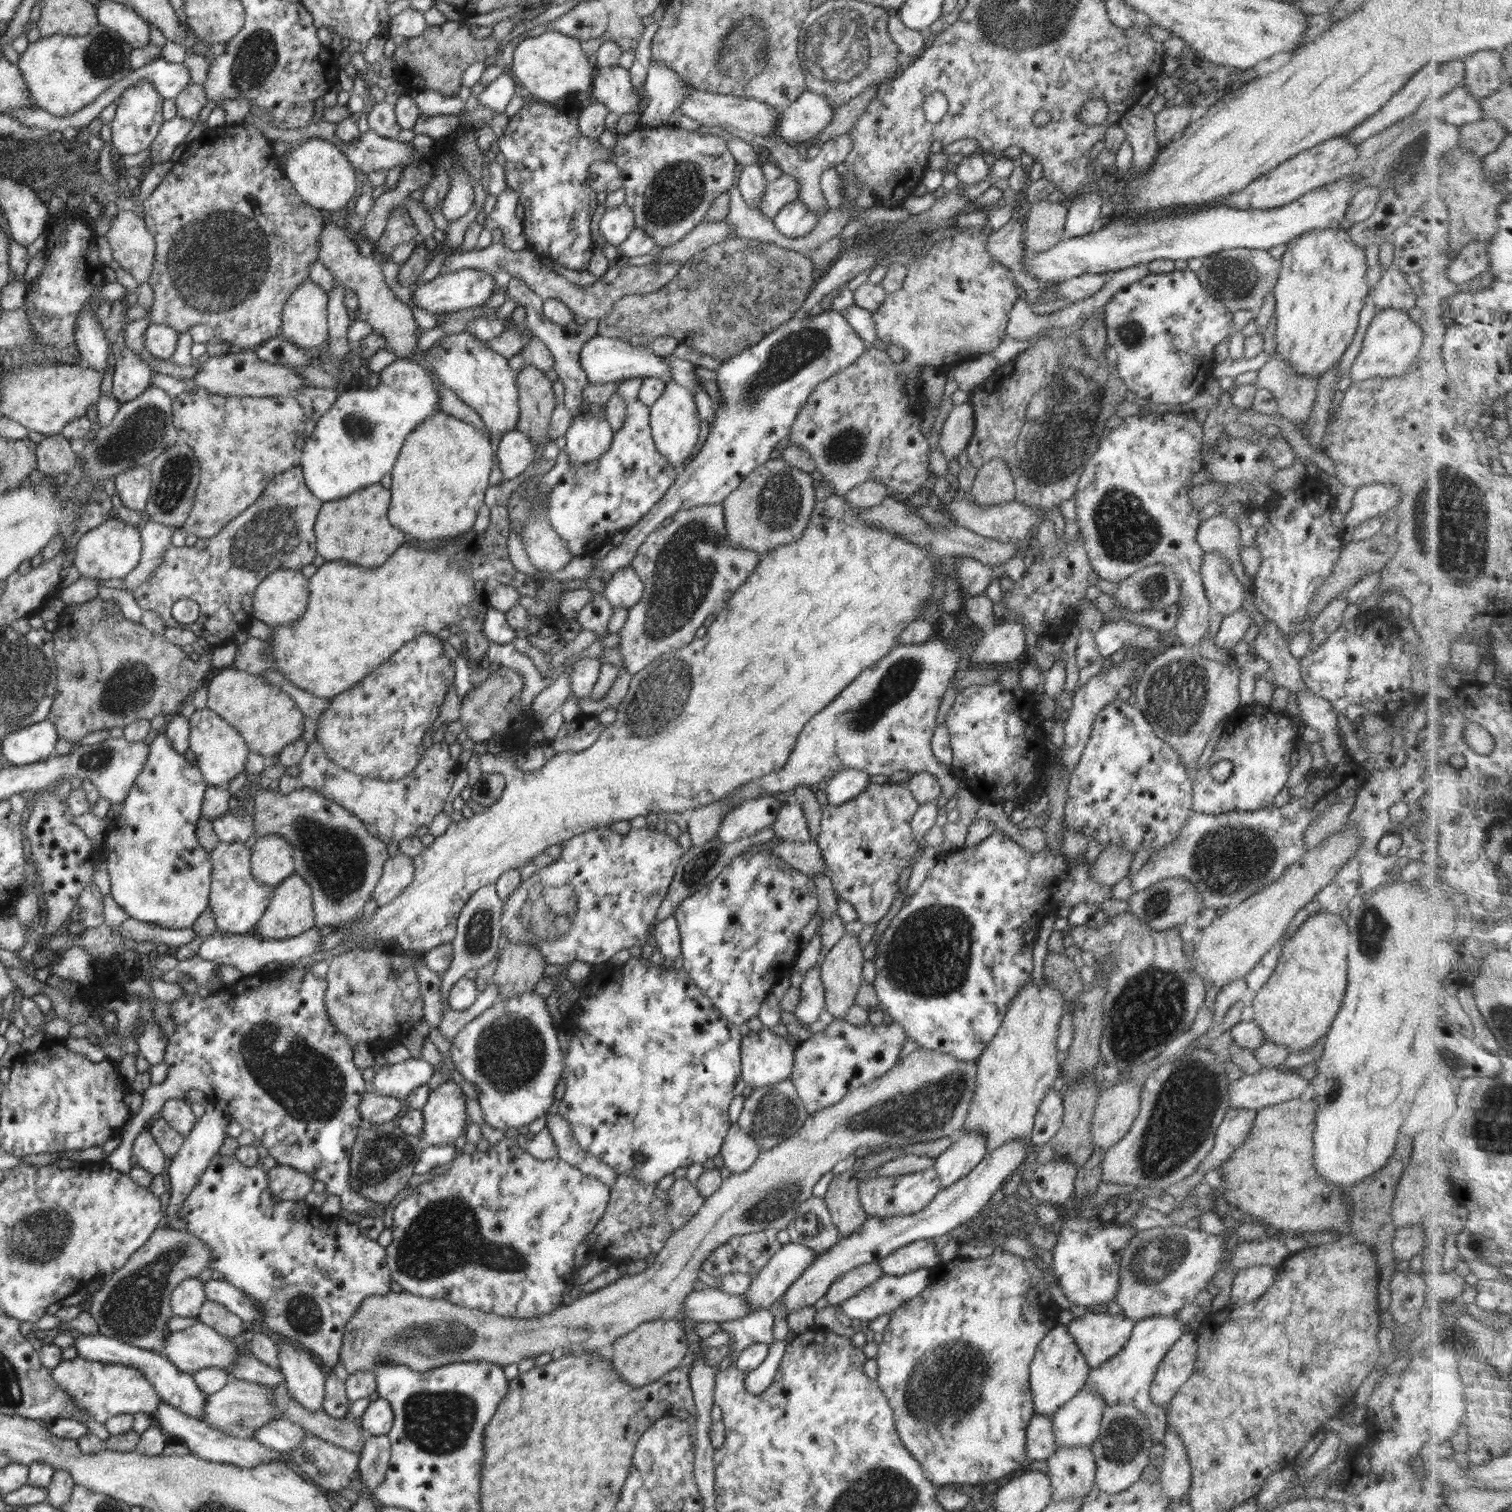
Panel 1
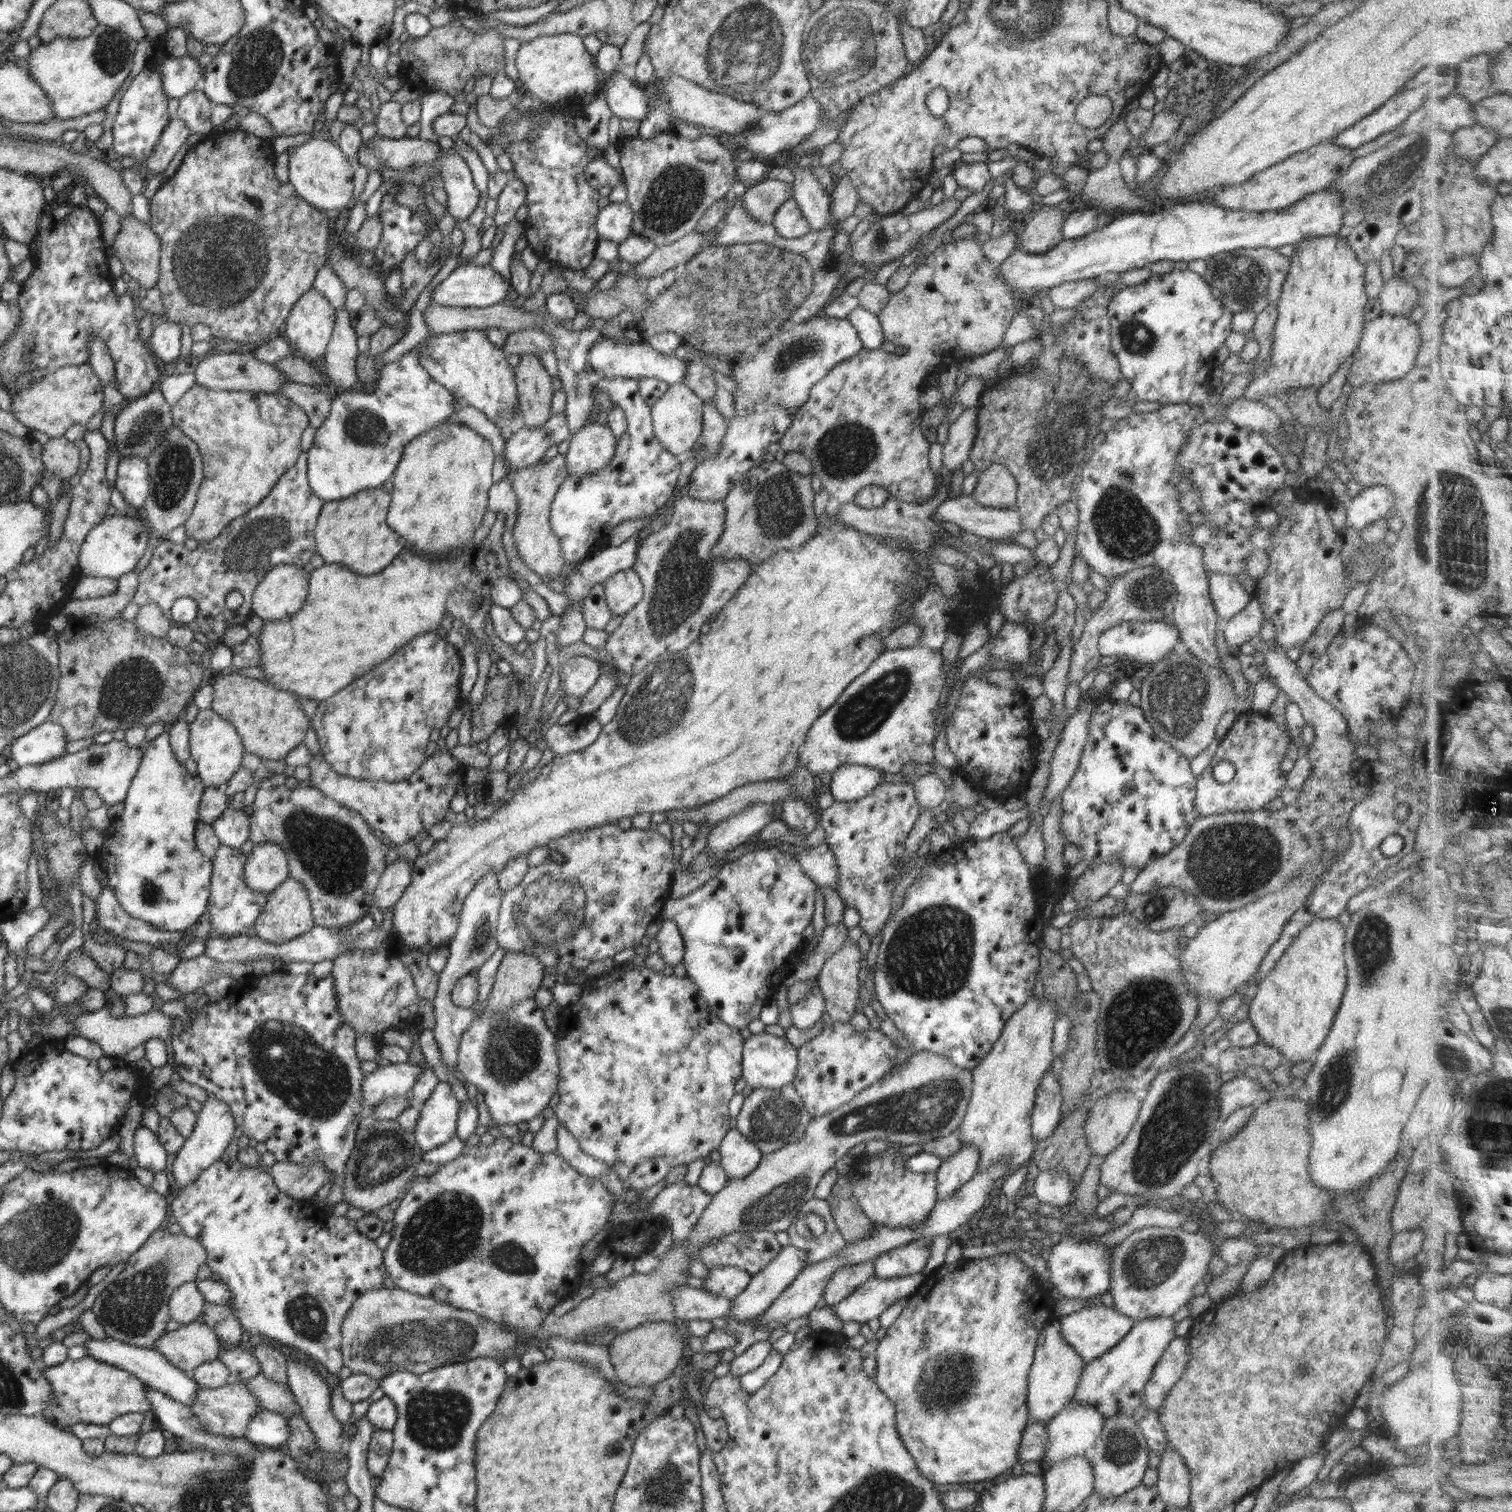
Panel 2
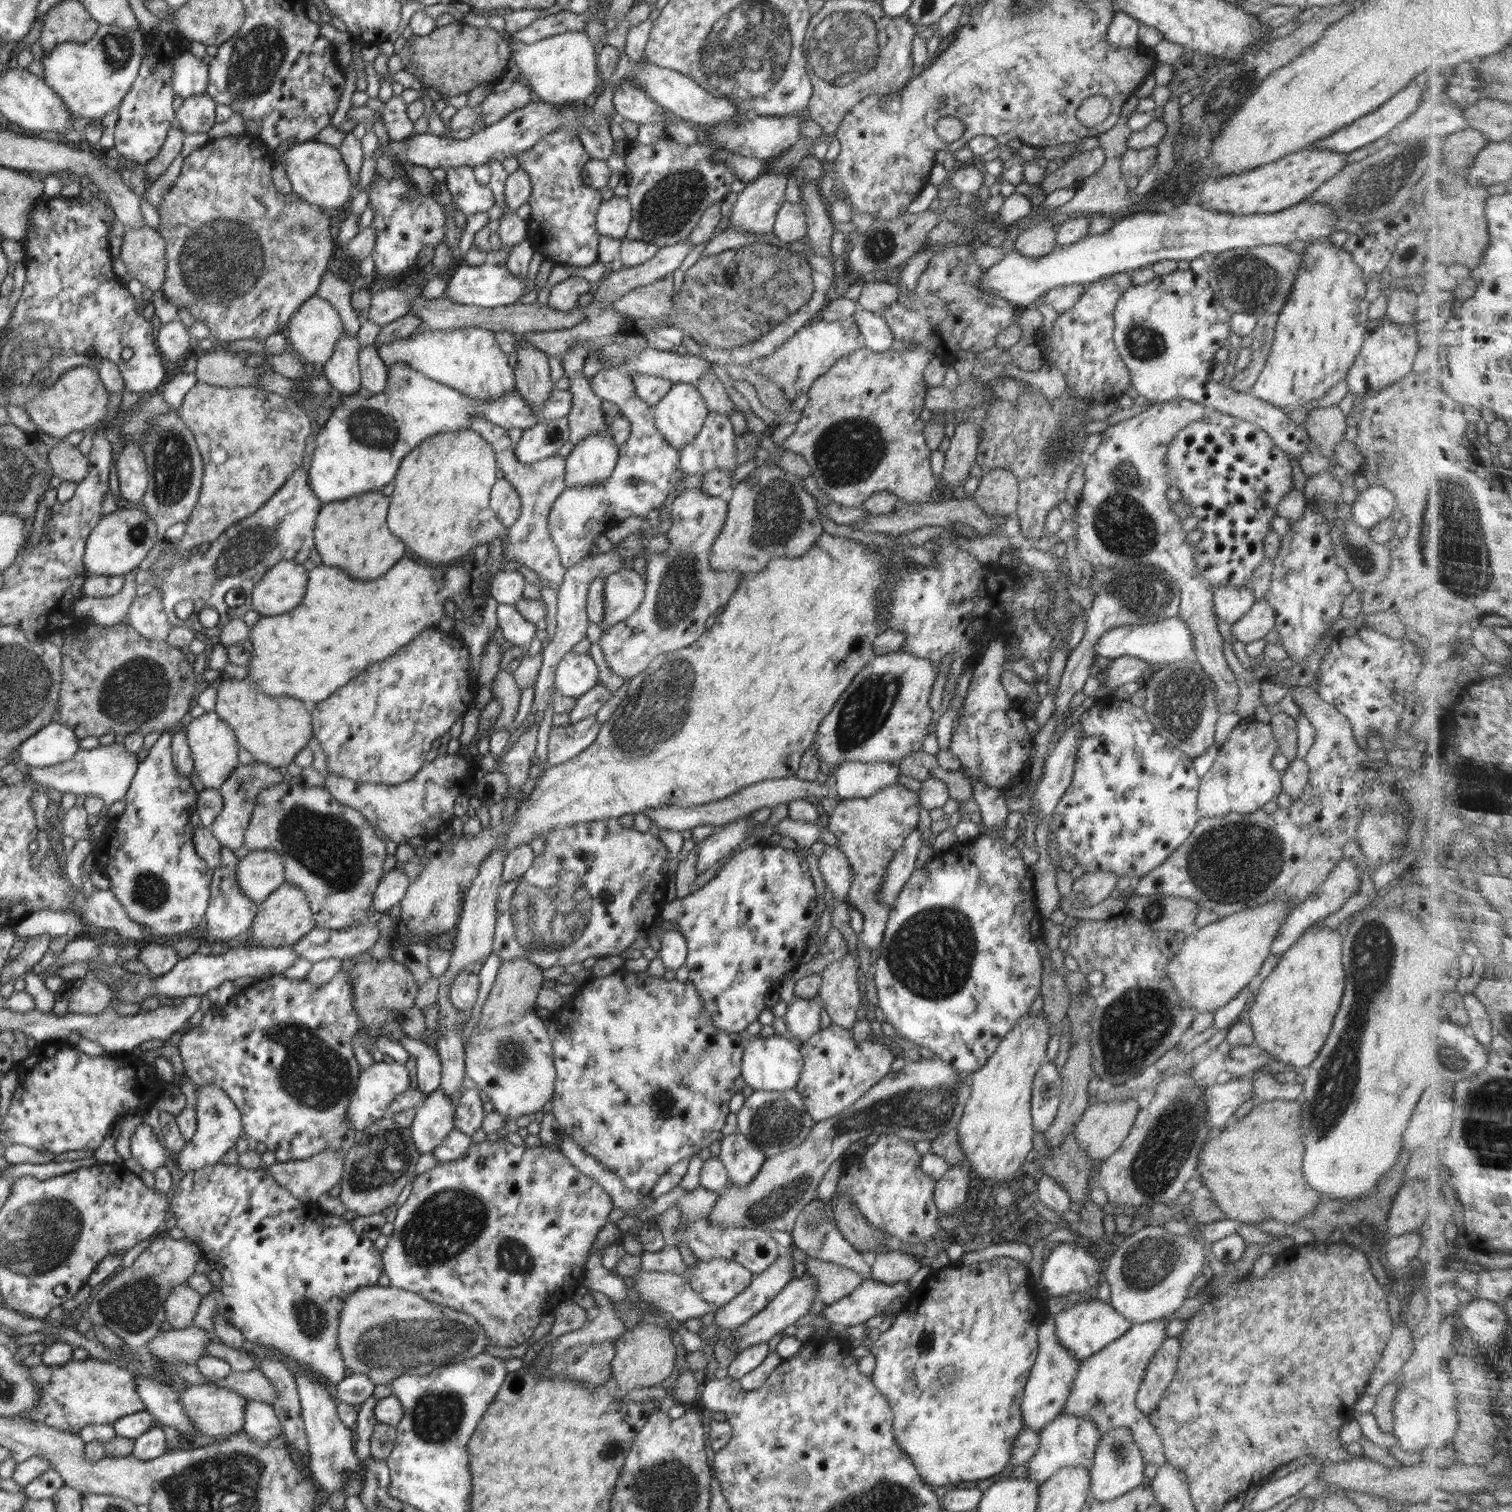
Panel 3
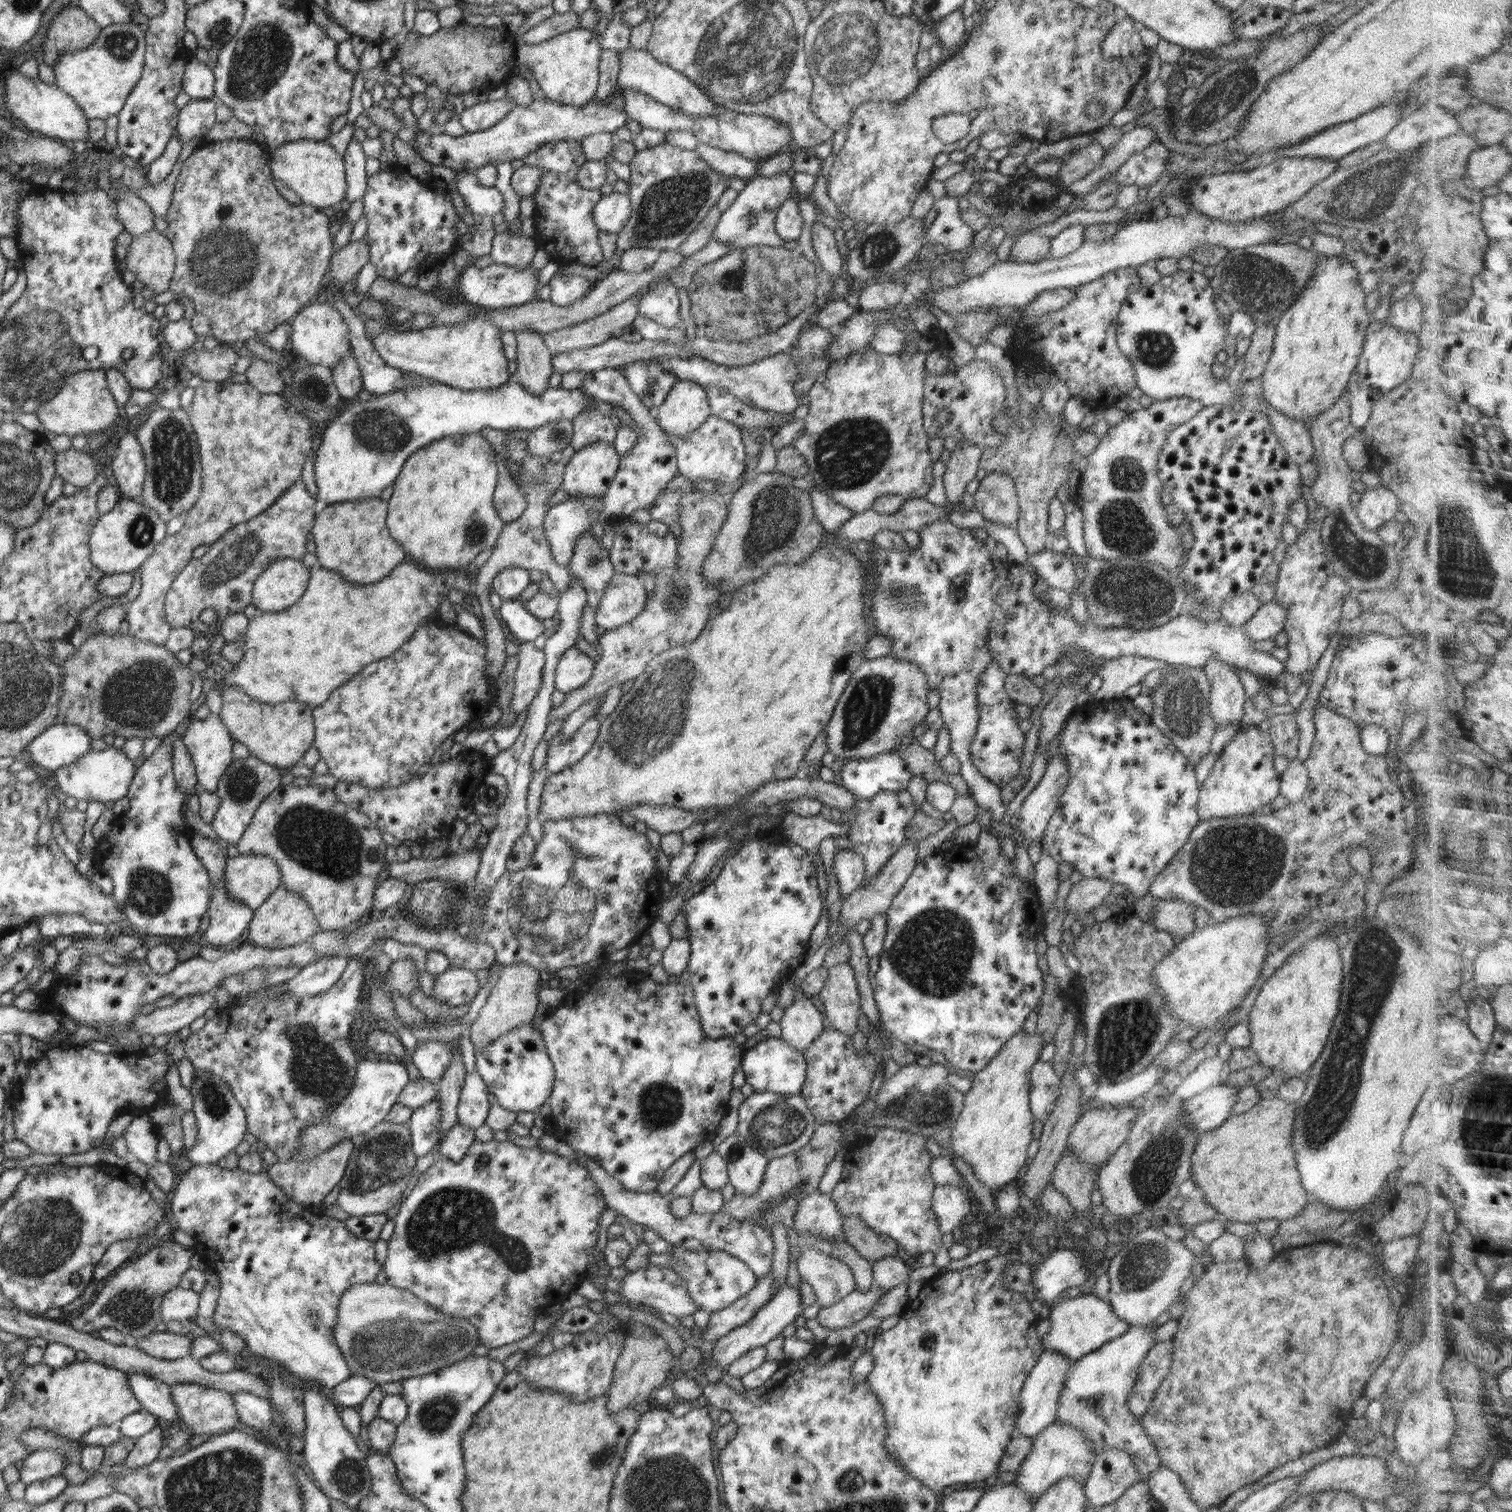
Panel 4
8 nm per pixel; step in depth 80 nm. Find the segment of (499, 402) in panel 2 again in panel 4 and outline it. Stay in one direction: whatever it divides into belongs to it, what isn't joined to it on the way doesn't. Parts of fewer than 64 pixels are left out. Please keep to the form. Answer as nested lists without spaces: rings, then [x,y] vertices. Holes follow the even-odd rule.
[[[474,315],[466,323],[432,326],[422,331],[399,330],[392,325],[372,339],[386,364],[464,391],[496,390],[513,379],[503,351],[502,330],[486,317]]]

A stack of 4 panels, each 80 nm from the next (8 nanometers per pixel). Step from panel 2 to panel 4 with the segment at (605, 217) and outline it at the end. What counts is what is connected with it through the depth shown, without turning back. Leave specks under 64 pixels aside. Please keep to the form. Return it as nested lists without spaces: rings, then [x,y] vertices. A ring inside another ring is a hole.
[[[602,194],[595,204],[593,217],[600,231],[619,233],[631,215],[631,202],[627,194]]]

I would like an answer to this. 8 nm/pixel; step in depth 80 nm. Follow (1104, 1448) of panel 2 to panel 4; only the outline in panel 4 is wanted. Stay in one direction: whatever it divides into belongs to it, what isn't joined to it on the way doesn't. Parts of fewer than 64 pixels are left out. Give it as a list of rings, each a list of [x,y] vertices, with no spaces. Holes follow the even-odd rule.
[[[1114,1447],[1095,1458],[1092,1472],[1083,1485],[1087,1504],[1092,1508],[1113,1504],[1138,1482],[1140,1473],[1131,1454]]]

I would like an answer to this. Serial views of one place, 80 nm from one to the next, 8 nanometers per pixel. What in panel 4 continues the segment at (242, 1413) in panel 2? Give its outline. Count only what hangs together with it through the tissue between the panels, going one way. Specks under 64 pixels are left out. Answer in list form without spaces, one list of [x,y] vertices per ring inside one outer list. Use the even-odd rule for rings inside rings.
[[[192,1383],[175,1384],[170,1386],[170,1388],[174,1402],[178,1407],[179,1418],[184,1423],[184,1428],[188,1429],[195,1436],[200,1434],[216,1436],[240,1427],[234,1397],[231,1393]]]

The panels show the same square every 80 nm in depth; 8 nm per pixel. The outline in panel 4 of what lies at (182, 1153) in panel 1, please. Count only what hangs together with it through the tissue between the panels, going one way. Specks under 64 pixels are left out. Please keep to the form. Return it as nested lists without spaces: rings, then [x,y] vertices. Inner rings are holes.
[[[210,1071],[194,1072],[190,1092],[193,1096],[191,1111],[197,1120],[198,1138],[194,1147],[187,1149],[187,1158],[194,1165],[214,1164],[244,1141],[244,1135],[248,1132],[247,1118],[231,1088]]]

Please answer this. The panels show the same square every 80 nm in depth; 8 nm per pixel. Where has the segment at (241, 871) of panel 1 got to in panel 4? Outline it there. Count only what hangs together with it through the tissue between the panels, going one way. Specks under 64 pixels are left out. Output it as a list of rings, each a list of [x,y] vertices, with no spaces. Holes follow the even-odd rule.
[[[225,874],[210,888],[207,911],[210,923],[203,933],[204,938],[210,945],[221,949],[244,934],[254,914],[253,908],[227,893]]]

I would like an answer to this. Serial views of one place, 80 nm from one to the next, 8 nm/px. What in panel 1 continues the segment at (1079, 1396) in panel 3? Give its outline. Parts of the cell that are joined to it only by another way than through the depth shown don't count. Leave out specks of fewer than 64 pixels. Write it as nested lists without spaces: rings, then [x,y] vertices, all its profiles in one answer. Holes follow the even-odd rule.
[[[1175,1315],[1151,1316],[1135,1321],[1126,1346],[1114,1358],[1107,1360],[1100,1368],[1092,1368],[1083,1391],[1096,1393],[1108,1406],[1131,1404],[1147,1418],[1151,1426],[1154,1445],[1161,1444],[1167,1429],[1167,1408],[1156,1406],[1150,1398],[1150,1385],[1154,1380],[1158,1365],[1185,1332],[1185,1325]]]

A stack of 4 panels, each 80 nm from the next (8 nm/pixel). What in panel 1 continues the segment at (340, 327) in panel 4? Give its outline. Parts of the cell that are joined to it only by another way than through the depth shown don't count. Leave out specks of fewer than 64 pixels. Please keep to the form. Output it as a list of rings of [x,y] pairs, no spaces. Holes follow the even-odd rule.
[[[306,279],[300,287],[298,287],[293,295],[286,299],[284,310],[282,310],[282,323],[280,335],[291,343],[294,343],[301,349],[308,352],[324,351],[329,340],[328,323],[328,294],[322,290],[317,284]]]

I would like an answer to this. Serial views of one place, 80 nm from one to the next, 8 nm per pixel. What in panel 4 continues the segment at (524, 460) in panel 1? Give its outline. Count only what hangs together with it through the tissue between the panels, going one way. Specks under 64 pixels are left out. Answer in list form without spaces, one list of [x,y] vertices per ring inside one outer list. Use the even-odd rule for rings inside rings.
[[[562,419],[532,429],[525,440],[527,452],[534,456],[548,456],[560,452],[571,444],[573,424],[571,420]]]

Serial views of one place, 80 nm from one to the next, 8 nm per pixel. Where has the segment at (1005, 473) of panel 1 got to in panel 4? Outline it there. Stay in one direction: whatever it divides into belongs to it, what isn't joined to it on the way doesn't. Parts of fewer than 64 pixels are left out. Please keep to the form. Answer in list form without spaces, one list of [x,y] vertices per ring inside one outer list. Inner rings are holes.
[[[997,472],[987,473],[979,482],[973,497],[975,498],[974,510],[979,511],[985,521],[1008,527],[1019,520],[1020,508],[1015,484],[1007,474]]]

